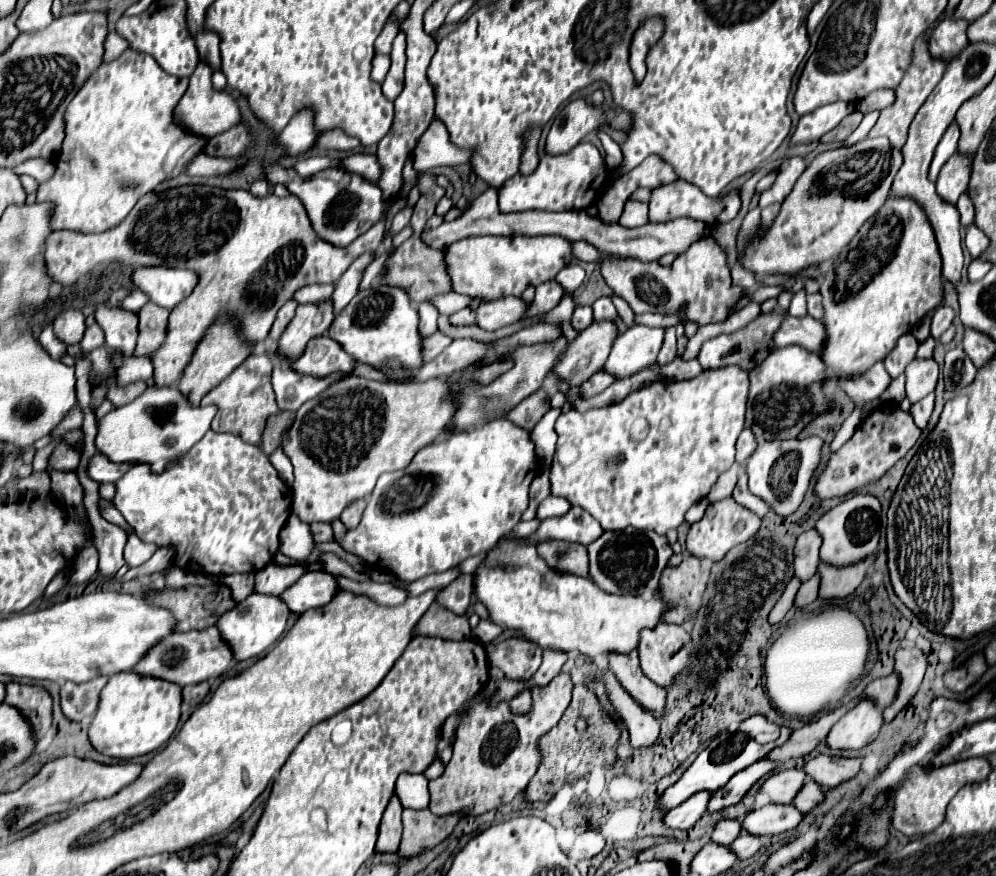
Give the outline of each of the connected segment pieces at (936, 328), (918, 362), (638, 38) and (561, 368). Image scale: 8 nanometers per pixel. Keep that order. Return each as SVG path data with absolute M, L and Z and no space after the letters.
M939 306L937 312L933 314L933 322L931 322L931 336L937 340L949 326L953 320L953 310L949 306Z
M913 358L905 368L907 378L907 398L913 402L921 400L935 390L939 376L939 364L935 358Z
M651 16L635 32L631 42L631 70L637 80L643 80L647 70L647 64L645 64L647 52L651 50L651 46L659 42L659 38L663 36L663 30L665 30L665 20L661 16Z
M593 322L567 346L563 358L555 364L555 376L571 386L581 386L589 376L605 366L613 340L617 338L615 322Z

